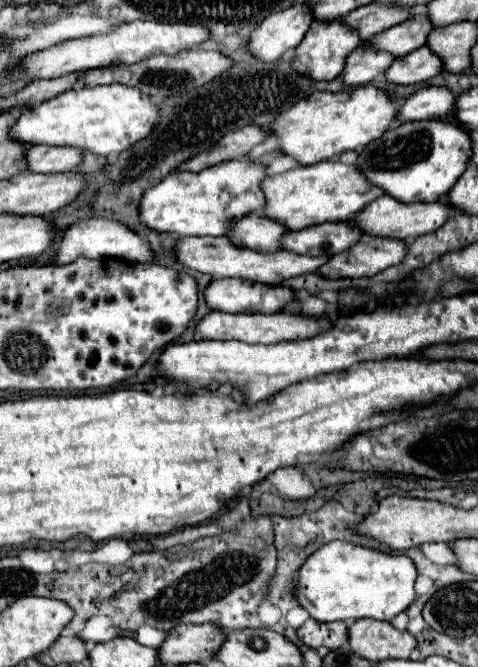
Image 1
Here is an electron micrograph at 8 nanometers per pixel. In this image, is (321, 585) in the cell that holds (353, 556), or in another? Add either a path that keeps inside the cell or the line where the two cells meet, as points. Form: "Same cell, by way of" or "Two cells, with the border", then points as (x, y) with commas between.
Same cell, by way of (339, 572)

